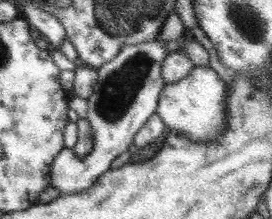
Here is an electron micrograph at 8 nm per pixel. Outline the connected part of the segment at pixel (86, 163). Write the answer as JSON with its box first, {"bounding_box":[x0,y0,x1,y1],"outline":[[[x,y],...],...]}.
{"bounding_box":[50,40,168,196],"outline":[[[150,40],[150,42],[142,42],[142,44],[120,49],[120,52],[112,60],[97,70],[98,81],[94,85],[94,92],[87,98],[87,120],[90,122],[90,128],[92,128],[92,151],[84,158],[78,158],[72,154],[71,149],[64,148],[54,158],[50,168],[50,186],[55,186],[59,190],[59,196],[81,193],[90,188],[103,172],[111,168],[112,160],[116,156],[133,149],[134,136],[146,124],[148,118],[156,112],[157,102],[164,86],[161,78],[161,67],[166,55],[168,52],[163,40]]]}

